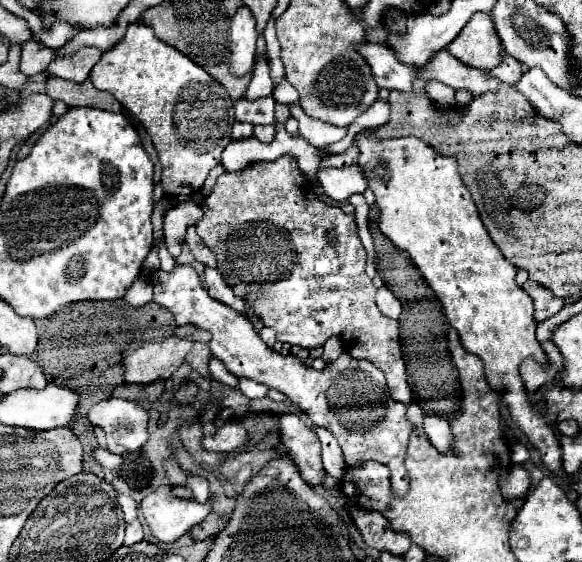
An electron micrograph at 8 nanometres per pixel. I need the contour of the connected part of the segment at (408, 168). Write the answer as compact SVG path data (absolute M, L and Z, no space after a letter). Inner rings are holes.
M360 130L354 140L360 152L358 166L362 166L368 188L374 192L376 206L380 208L380 232L410 254L442 302L448 324L458 330L462 346L484 362L488 382L496 388L506 388L502 400L530 444L538 448L544 466L556 476L566 476L560 460L560 444L546 424L542 410L538 410L544 404L530 402L518 374L520 362L530 356L542 364L548 362L536 340L534 302L516 286L514 278L518 270L508 264L488 236L478 208L458 174L456 158L438 154L420 138L376 140L370 136L370 130Z

